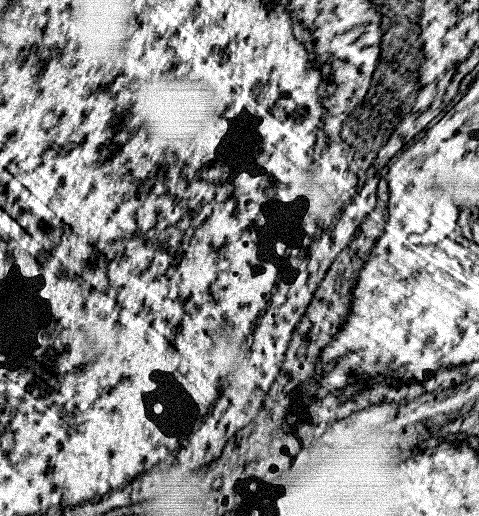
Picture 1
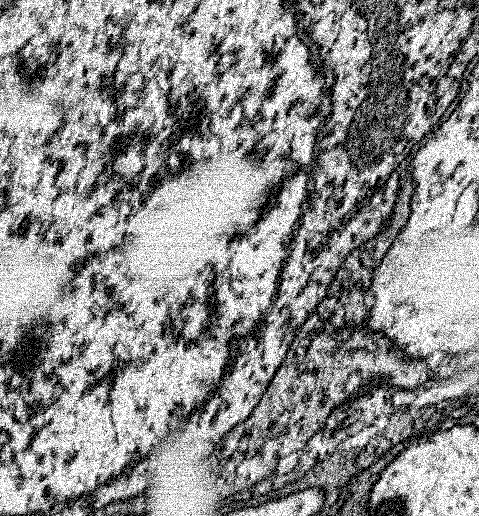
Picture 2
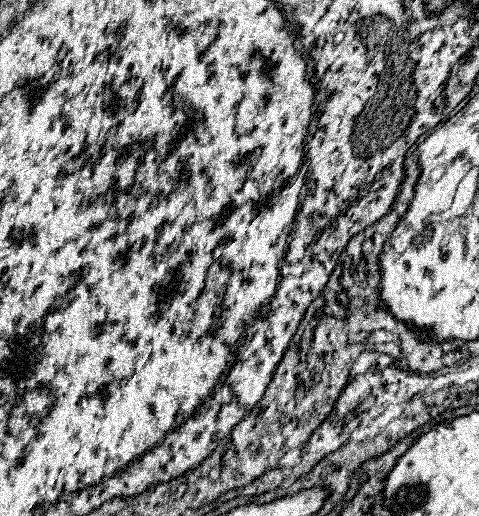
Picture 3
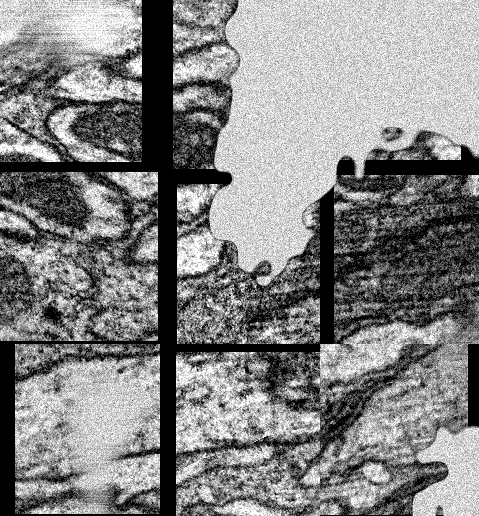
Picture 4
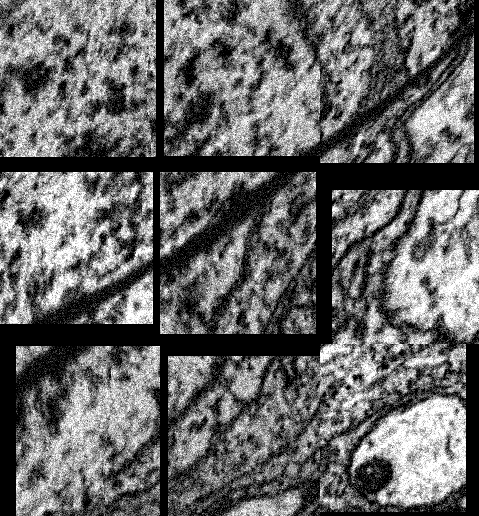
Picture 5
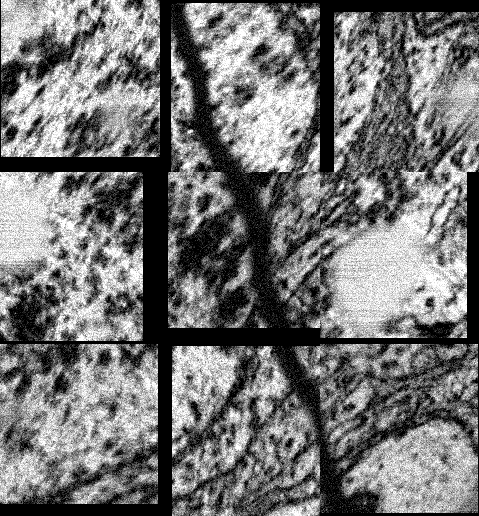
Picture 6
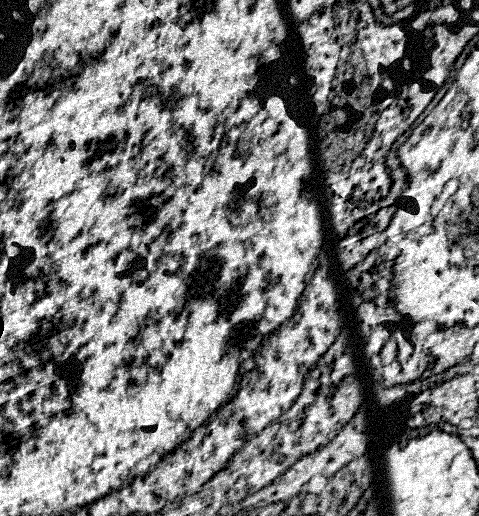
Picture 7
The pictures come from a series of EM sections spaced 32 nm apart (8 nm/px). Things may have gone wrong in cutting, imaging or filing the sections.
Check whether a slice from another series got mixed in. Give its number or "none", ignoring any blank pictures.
4

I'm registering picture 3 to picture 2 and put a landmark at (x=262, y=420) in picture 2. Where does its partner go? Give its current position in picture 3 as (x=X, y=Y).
(x=267, y=412)

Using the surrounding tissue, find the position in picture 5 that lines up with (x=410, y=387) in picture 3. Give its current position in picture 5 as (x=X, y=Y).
(x=373, y=375)

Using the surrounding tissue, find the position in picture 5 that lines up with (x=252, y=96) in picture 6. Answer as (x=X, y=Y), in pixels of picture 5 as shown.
(x=268, y=79)

